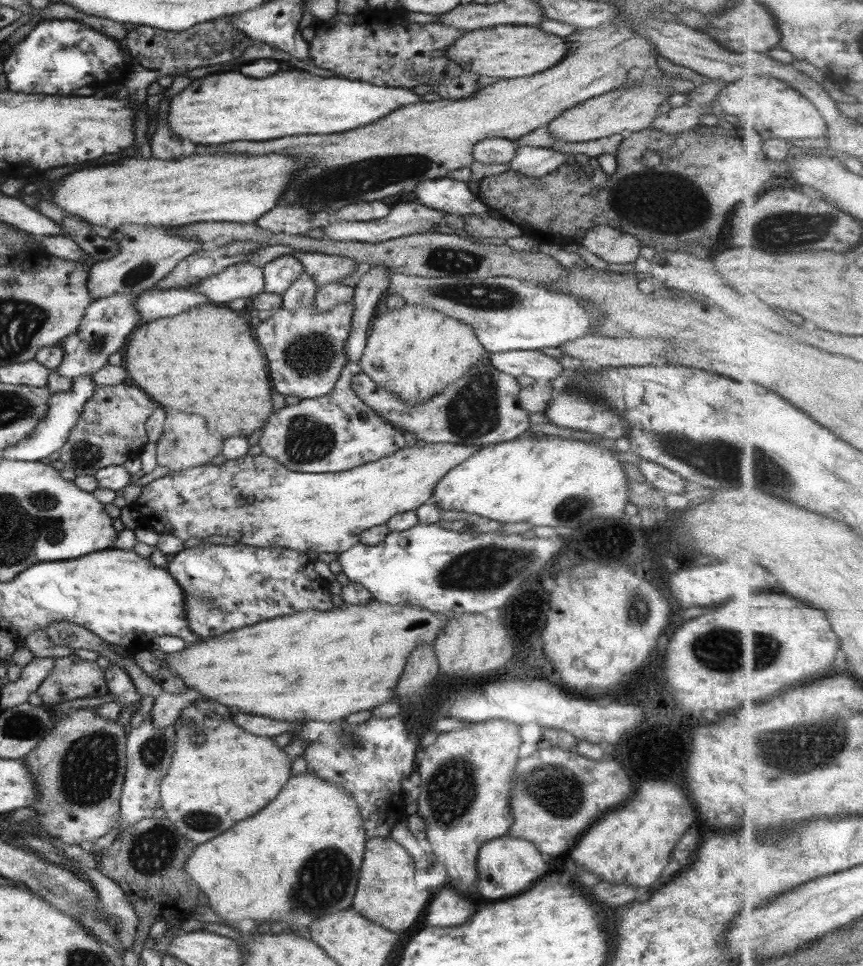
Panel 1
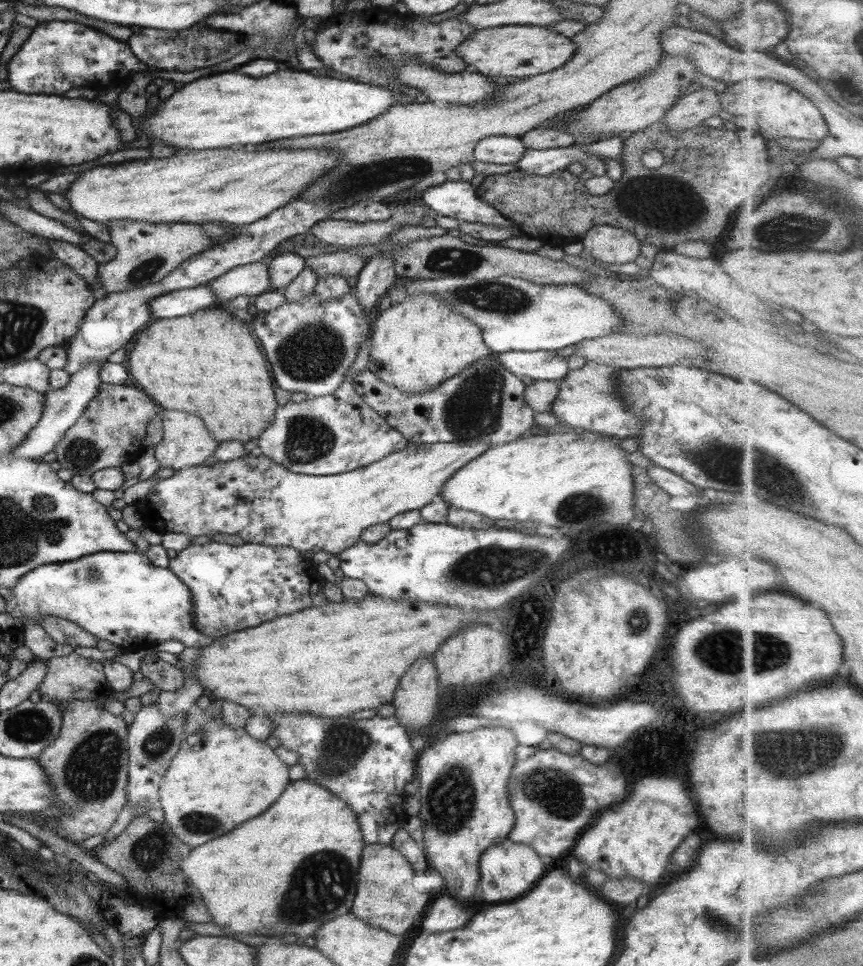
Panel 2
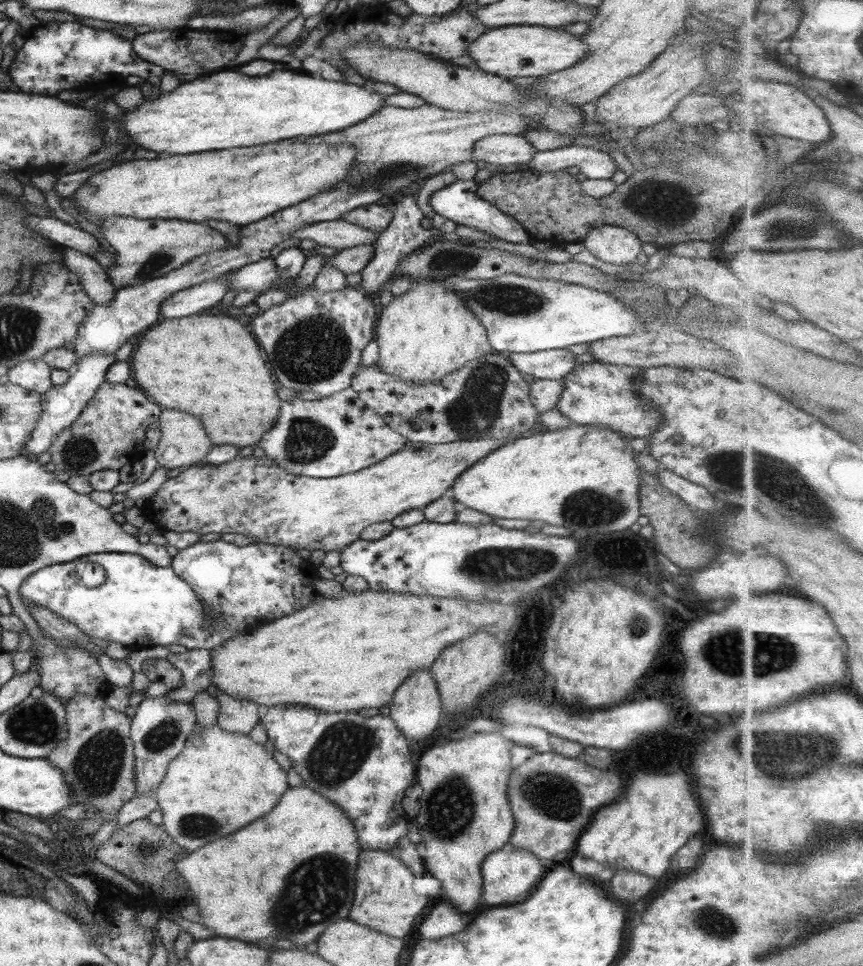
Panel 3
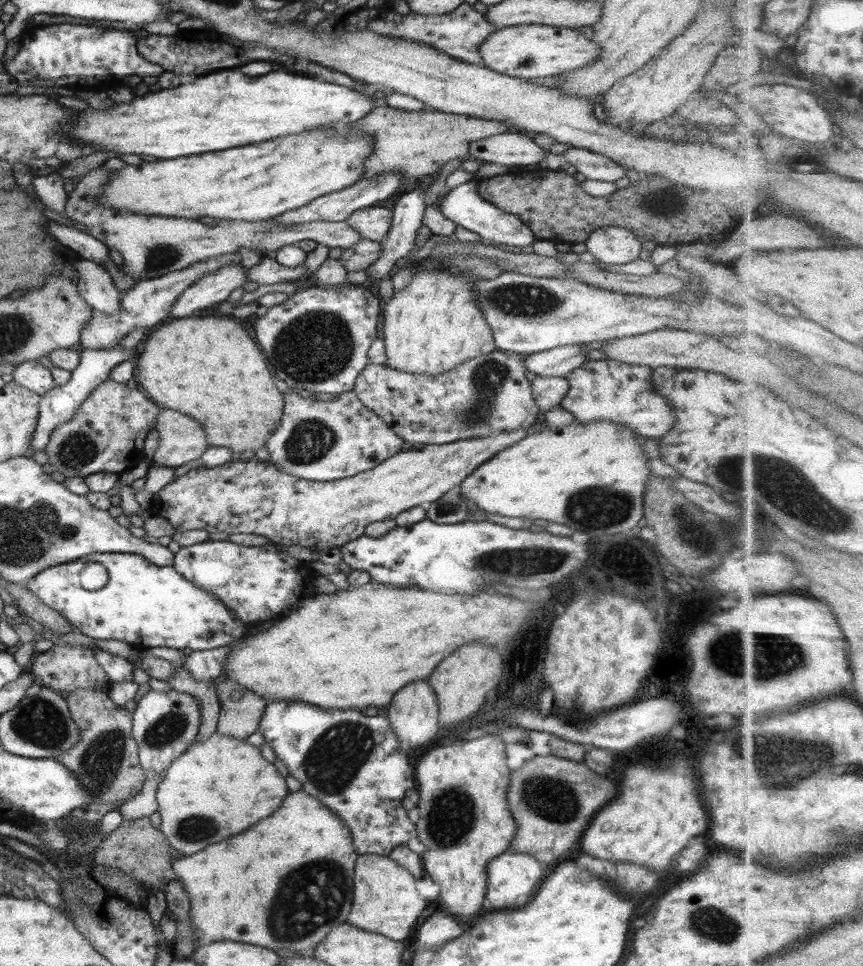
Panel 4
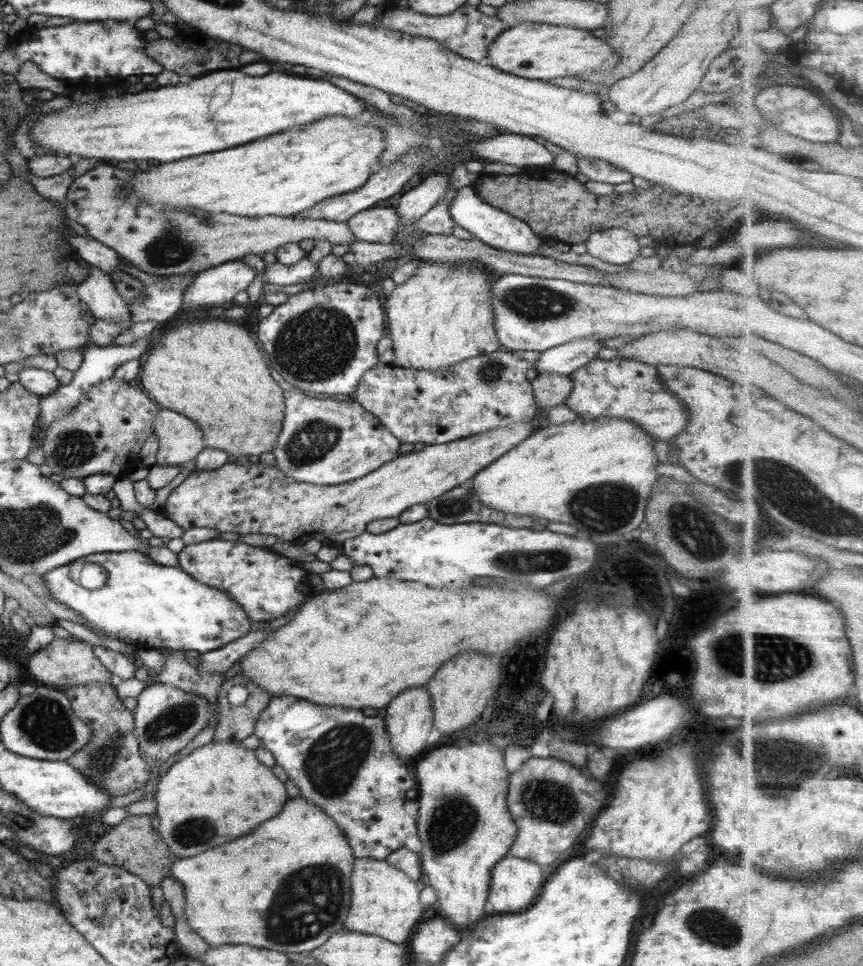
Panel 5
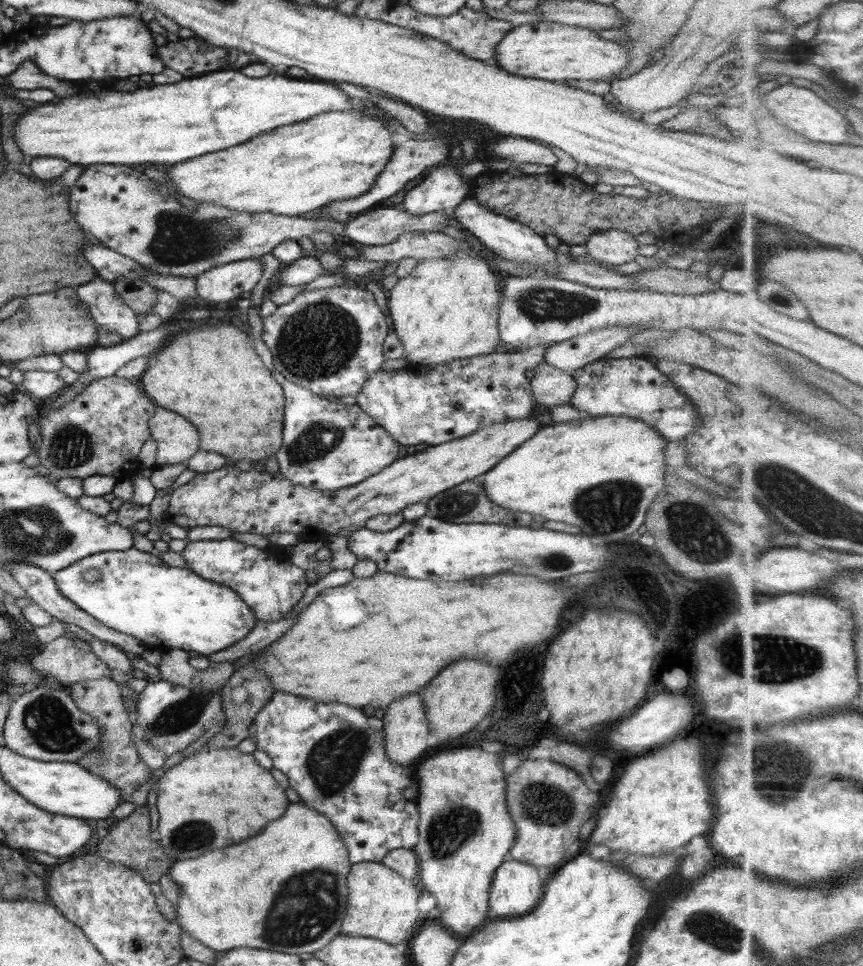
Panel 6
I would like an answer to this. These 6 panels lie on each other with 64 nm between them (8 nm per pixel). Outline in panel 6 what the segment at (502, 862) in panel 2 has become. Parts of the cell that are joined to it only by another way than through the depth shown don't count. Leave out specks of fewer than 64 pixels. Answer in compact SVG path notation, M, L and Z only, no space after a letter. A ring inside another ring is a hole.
M508 858L498 866L492 878L489 888L488 916L489 918L526 916L538 906L538 900L541 900L542 894L544 894L544 882L539 869L532 864Z

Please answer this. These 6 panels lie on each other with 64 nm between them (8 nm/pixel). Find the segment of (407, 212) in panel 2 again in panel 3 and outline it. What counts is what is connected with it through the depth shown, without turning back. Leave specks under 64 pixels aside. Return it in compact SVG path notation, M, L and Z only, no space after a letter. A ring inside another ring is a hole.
M344 219L314 222L292 233L288 233L284 240L314 240L319 246L330 246L338 251L352 248L364 243L376 242L378 234L370 232L368 228L362 228L358 224L346 222Z

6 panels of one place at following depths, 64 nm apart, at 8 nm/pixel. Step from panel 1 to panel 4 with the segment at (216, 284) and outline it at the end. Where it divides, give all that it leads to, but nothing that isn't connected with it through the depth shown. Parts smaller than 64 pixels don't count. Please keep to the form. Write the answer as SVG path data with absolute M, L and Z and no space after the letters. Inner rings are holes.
M264 256L260 263L252 268L246 268L246 277L248 281L256 282L258 288L262 284L282 284L282 282L294 282L300 278L304 278L308 275L306 271L306 265L302 265L296 268L290 268L288 266L282 266L275 258Z

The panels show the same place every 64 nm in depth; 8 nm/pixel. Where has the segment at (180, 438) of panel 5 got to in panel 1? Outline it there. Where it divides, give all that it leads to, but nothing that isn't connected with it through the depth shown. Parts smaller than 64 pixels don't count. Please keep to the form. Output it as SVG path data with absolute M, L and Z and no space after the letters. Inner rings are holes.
M168 412L163 424L163 433L156 442L156 458L160 466L170 471L179 471L190 467L199 467L211 462L212 458L222 452L222 440L214 438L200 416L184 412Z

